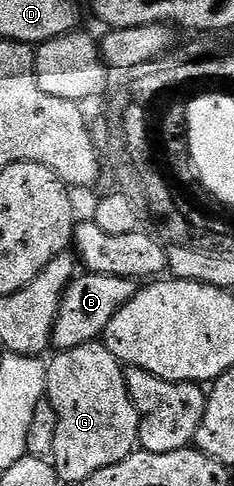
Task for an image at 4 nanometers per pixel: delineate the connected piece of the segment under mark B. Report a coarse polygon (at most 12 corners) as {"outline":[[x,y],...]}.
{"outline":[[89,272],[63,292],[62,351],[100,340],[140,282]]}

